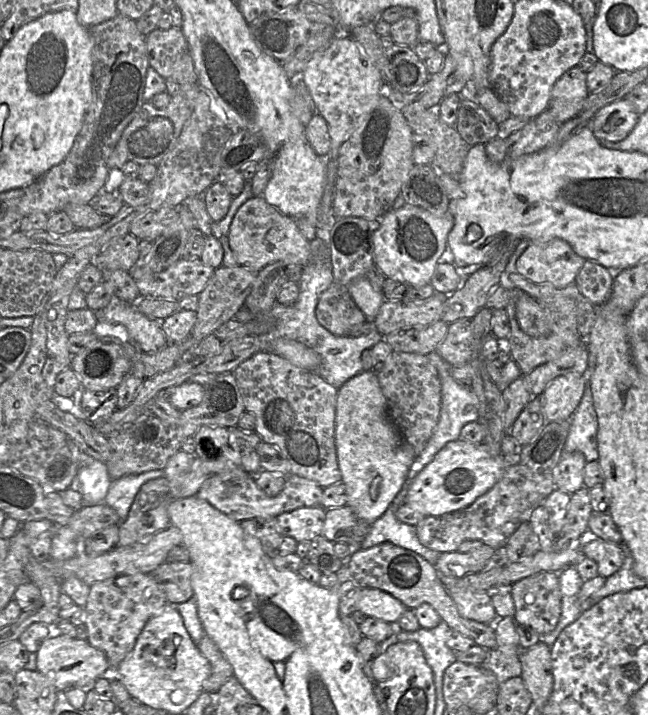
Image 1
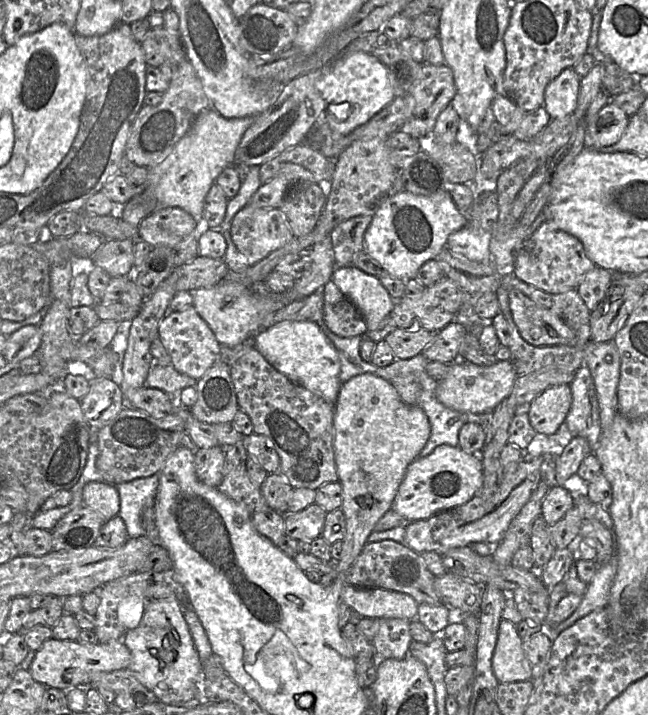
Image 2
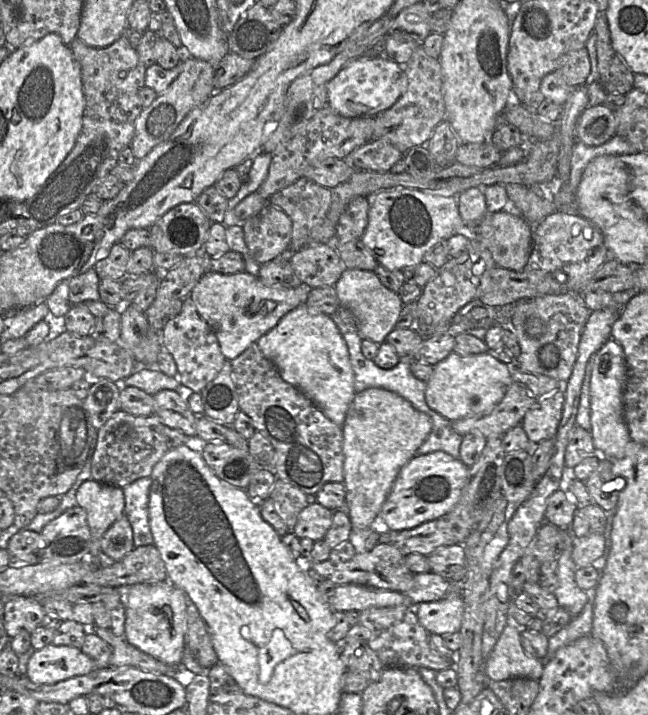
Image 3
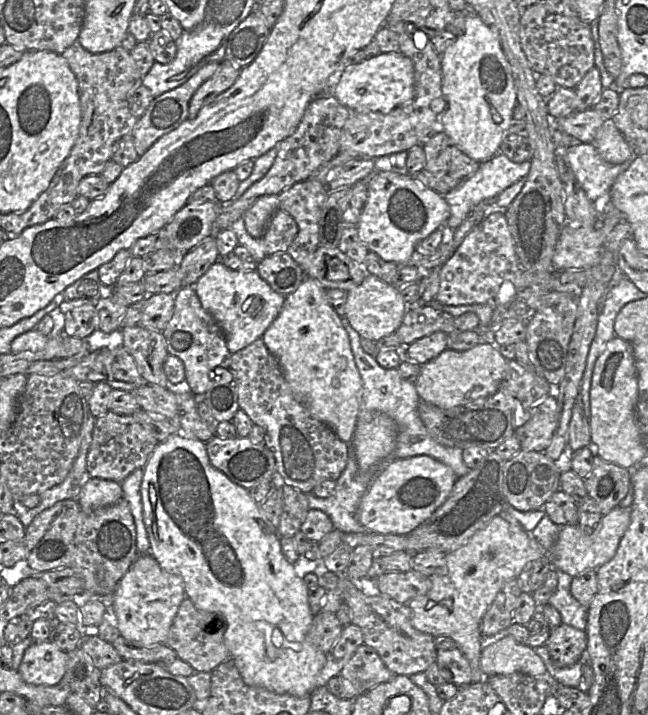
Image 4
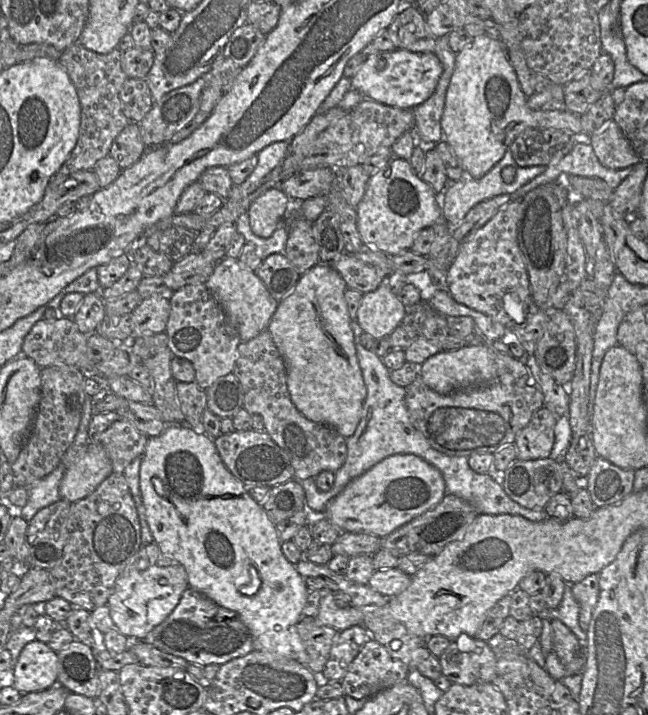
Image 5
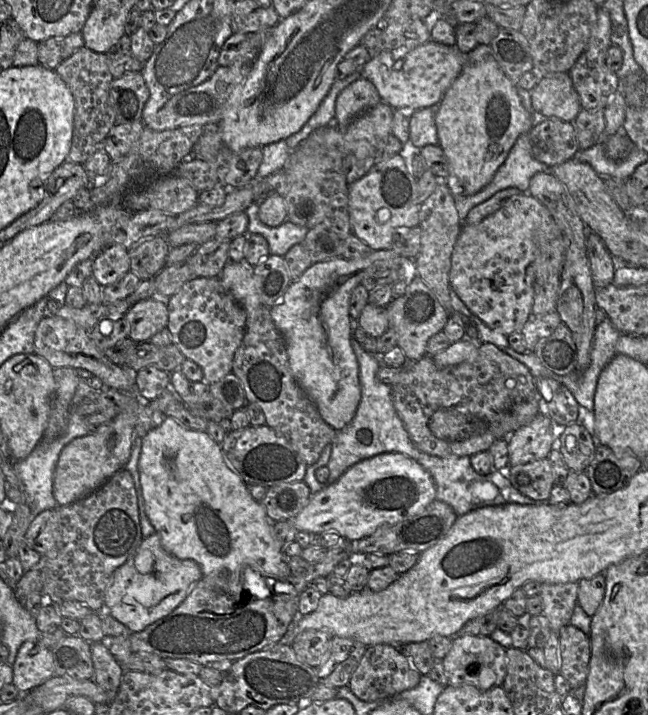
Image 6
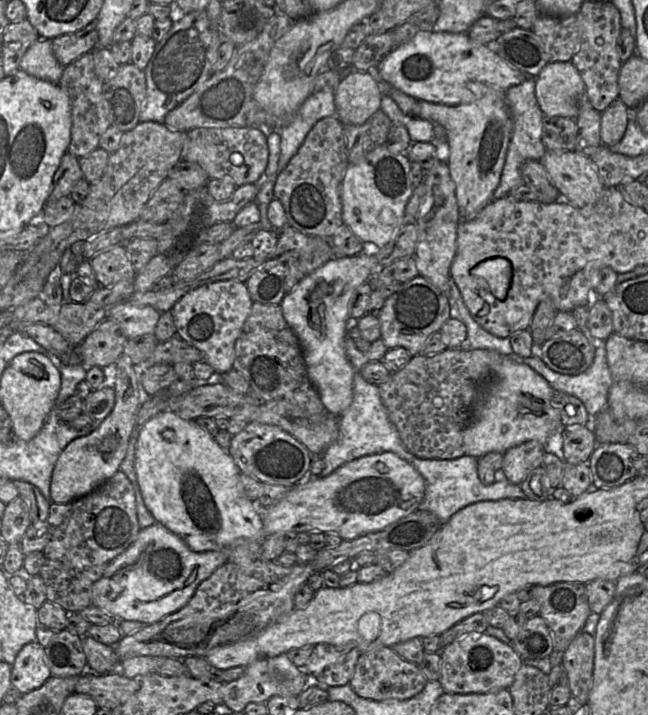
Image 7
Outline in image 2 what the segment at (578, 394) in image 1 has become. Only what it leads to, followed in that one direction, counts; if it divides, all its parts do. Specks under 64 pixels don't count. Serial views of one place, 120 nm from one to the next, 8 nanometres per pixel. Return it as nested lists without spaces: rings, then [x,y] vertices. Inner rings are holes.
[[[569,384],[546,389],[529,405],[528,417],[531,426],[539,434],[555,434],[566,421],[571,404],[572,390]]]

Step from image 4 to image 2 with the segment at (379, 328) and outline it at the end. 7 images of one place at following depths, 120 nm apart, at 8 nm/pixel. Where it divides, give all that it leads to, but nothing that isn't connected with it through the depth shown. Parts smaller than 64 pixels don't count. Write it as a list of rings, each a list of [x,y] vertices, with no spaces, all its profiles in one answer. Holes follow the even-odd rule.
[[[336,266],[331,280],[358,309],[368,331],[375,330],[393,309],[395,301],[380,280],[356,267]]]

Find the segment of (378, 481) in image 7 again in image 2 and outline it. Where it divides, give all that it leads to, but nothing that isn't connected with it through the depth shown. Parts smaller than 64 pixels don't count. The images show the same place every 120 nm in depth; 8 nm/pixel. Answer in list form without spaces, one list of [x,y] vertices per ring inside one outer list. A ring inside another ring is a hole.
[[[447,444],[436,447],[428,456],[415,459],[406,469],[391,506],[396,513],[408,522],[427,519],[434,514],[467,503],[483,486],[481,453],[479,456],[464,452],[459,446]]]

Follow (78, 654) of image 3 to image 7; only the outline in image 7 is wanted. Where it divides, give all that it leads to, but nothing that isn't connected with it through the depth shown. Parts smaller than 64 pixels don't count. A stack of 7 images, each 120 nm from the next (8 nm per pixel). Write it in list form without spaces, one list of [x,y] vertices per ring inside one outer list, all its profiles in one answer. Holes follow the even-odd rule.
[[[36,641],[23,646],[12,665],[12,687],[26,694],[42,686],[51,676],[44,648]]]

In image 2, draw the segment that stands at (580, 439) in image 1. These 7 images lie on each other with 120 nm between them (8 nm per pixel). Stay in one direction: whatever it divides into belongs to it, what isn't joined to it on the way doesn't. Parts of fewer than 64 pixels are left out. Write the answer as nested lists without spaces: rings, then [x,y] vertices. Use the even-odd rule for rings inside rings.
[[[583,364],[571,382],[572,404],[565,425],[573,437],[585,438],[596,449],[601,435],[600,410],[590,369]]]

